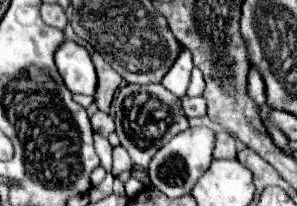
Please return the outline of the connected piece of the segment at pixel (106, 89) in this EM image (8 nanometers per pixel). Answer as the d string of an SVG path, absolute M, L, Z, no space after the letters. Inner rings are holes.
M96 52L92 56L92 62L96 66L96 74L98 74L98 86L96 86L96 94L94 94L94 102L98 106L98 110L102 112L110 112L110 102L114 98L116 88L122 84L122 78L118 76L118 72L114 72L104 60L102 56Z

